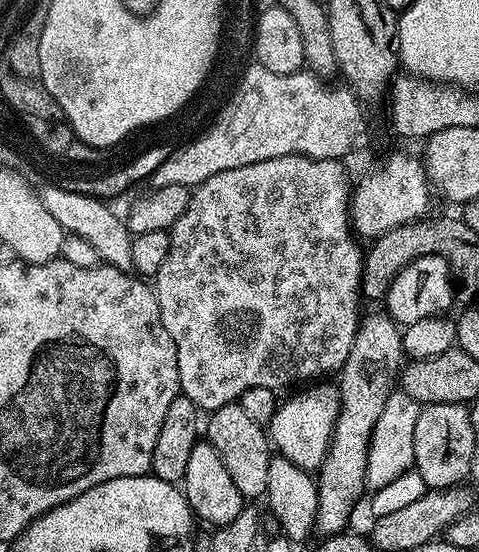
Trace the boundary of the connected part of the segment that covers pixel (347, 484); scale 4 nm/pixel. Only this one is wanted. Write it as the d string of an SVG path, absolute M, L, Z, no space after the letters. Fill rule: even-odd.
M381 311L360 320L349 357L340 368L339 388L342 407L335 422L334 435L326 453L326 459L317 473L318 513L316 530L322 536L342 534L346 527L353 505L364 494L366 483L364 471L368 463L368 445L372 431L380 420L381 412L395 389L405 352L402 330L389 314ZM401 361L401 362L400 362Z

